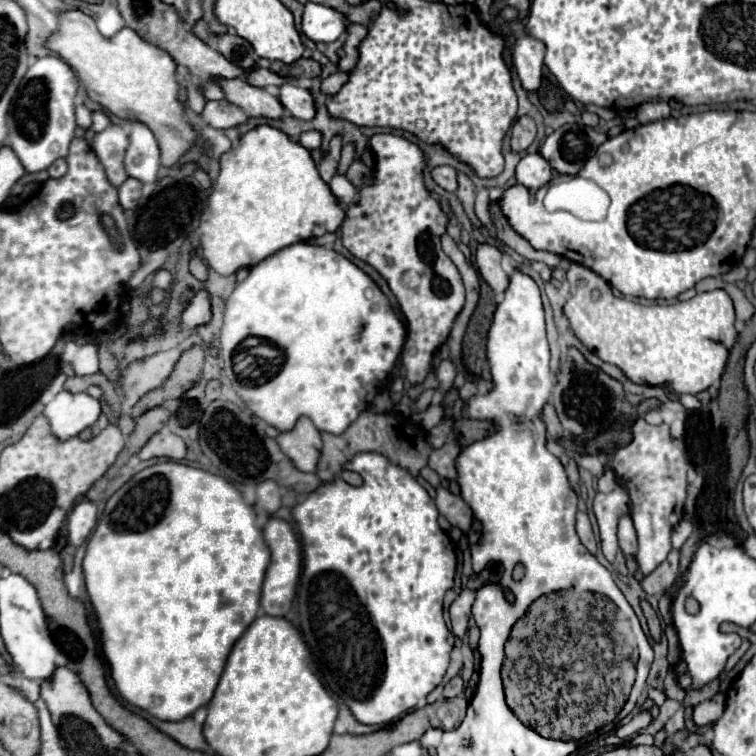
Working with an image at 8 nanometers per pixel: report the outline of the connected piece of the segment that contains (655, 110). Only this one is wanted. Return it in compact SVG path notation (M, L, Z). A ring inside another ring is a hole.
M648 102L648 104L640 104L636 110L636 118L640 124L646 122L654 122L654 120L662 120L670 116L670 106L666 102Z

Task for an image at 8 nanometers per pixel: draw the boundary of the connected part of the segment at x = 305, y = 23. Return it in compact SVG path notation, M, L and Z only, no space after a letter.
M308 6L302 18L302 32L314 42L334 42L346 34L348 18L334 8Z

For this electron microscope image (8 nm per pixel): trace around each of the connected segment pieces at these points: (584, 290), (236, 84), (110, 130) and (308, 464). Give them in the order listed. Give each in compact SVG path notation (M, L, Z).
M574 262L568 268L568 282L574 290L564 304L570 330L588 350L616 364L634 384L672 384L678 394L698 394L720 380L738 336L732 300L724 290L696 294L692 300L670 306L642 306L616 298L598 274Z
M216 80L226 92L226 100L242 108L252 118L272 118L280 120L284 116L284 106L280 100L272 94L268 94L264 88L248 86L244 80Z
M108 126L104 132L94 136L92 150L102 162L108 180L114 186L120 186L128 174L124 172L124 152L128 148L128 136L120 126Z
M300 418L294 430L282 432L276 442L300 472L316 472L322 450L322 436L308 418Z

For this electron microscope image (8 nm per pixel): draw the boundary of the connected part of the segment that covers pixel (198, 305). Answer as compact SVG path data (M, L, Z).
M198 292L192 298L190 306L184 310L182 322L184 322L186 328L194 328L194 326L198 326L202 322L208 322L208 320L210 320L210 302L208 302L208 296L206 296L206 292Z

